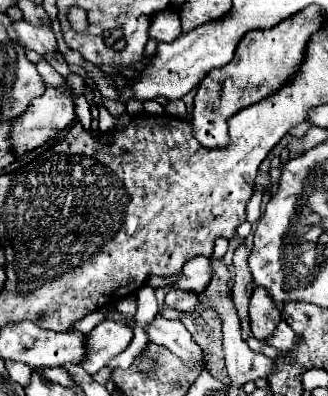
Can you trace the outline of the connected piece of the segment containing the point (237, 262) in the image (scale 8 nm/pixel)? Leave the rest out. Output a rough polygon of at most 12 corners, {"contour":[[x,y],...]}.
{"contour":[[250,251],[234,253],[232,301],[242,323],[242,339],[252,337],[248,303],[254,291]]}

